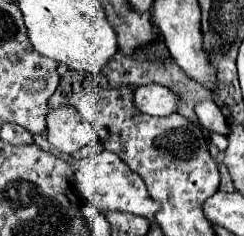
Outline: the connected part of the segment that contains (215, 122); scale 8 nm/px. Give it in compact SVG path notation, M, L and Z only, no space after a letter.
M198 101L194 111L198 113L198 121L204 129L208 131L218 131L218 133L226 133L228 131L228 123L226 123L226 115L216 107L214 101Z

